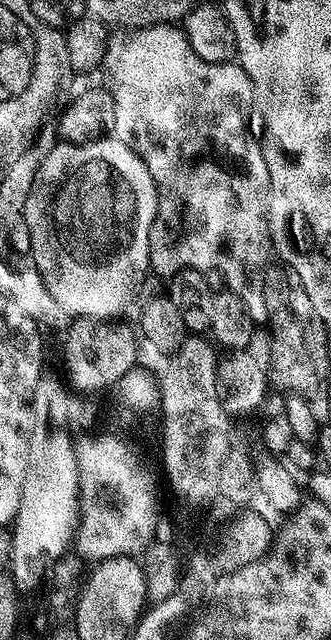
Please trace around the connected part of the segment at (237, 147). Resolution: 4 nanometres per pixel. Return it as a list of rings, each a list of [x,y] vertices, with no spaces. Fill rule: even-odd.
[[[150,25],[144,29],[125,29],[115,31],[107,38],[107,49],[104,52],[101,73],[107,76],[105,87],[113,95],[113,103],[117,107],[117,123],[113,136],[125,143],[149,167],[149,175],[153,175],[153,183],[159,192],[159,215],[149,231],[150,272],[160,273],[164,279],[170,279],[183,269],[198,269],[220,273],[226,288],[236,291],[247,281],[250,273],[262,274],[272,256],[271,236],[267,230],[267,168],[263,165],[263,150],[260,142],[251,138],[247,124],[253,117],[255,103],[255,87],[245,75],[238,63],[205,63],[196,55],[184,36],[182,28],[170,25]]]

